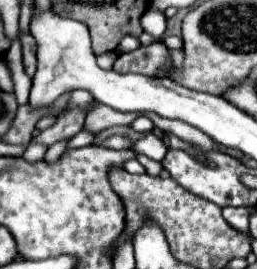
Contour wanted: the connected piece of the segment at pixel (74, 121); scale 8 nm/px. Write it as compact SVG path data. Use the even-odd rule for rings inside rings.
M74 90L72 98L68 102L66 114L62 114L52 128L40 132L30 142L36 142L36 144L42 144L42 146L48 148L48 146L52 146L52 144L56 144L60 140L74 138L82 130L82 124L84 124L84 106L90 100L94 100L94 96L88 94L88 90Z

